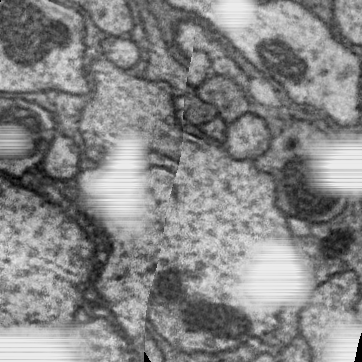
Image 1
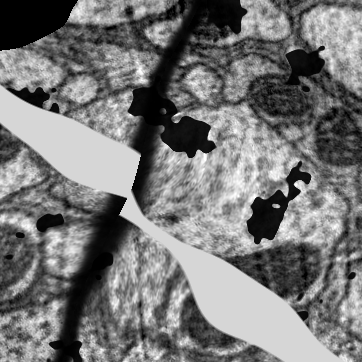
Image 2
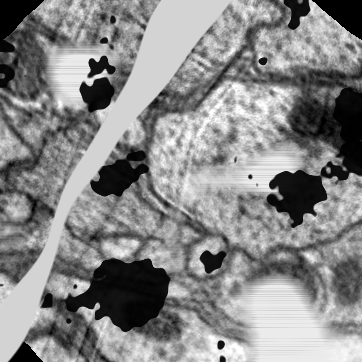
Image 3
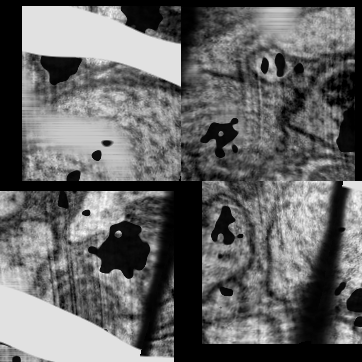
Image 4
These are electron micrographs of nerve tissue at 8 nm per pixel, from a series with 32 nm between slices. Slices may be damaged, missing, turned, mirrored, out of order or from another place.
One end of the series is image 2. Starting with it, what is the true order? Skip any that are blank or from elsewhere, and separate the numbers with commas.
2, 4, 3, 1

